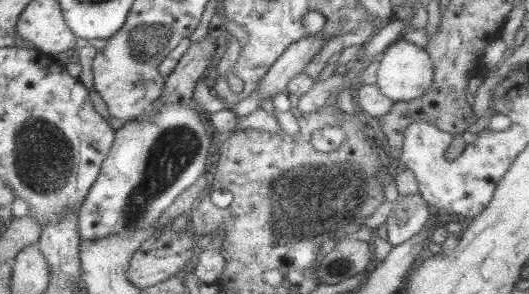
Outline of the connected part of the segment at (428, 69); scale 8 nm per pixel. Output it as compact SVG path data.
M400 40L396 42L382 57L382 67L378 86L383 90L386 96L398 101L411 101L420 99L426 95L426 91L430 90L435 82L435 68L433 60L429 53L420 46L408 42L408 40Z

